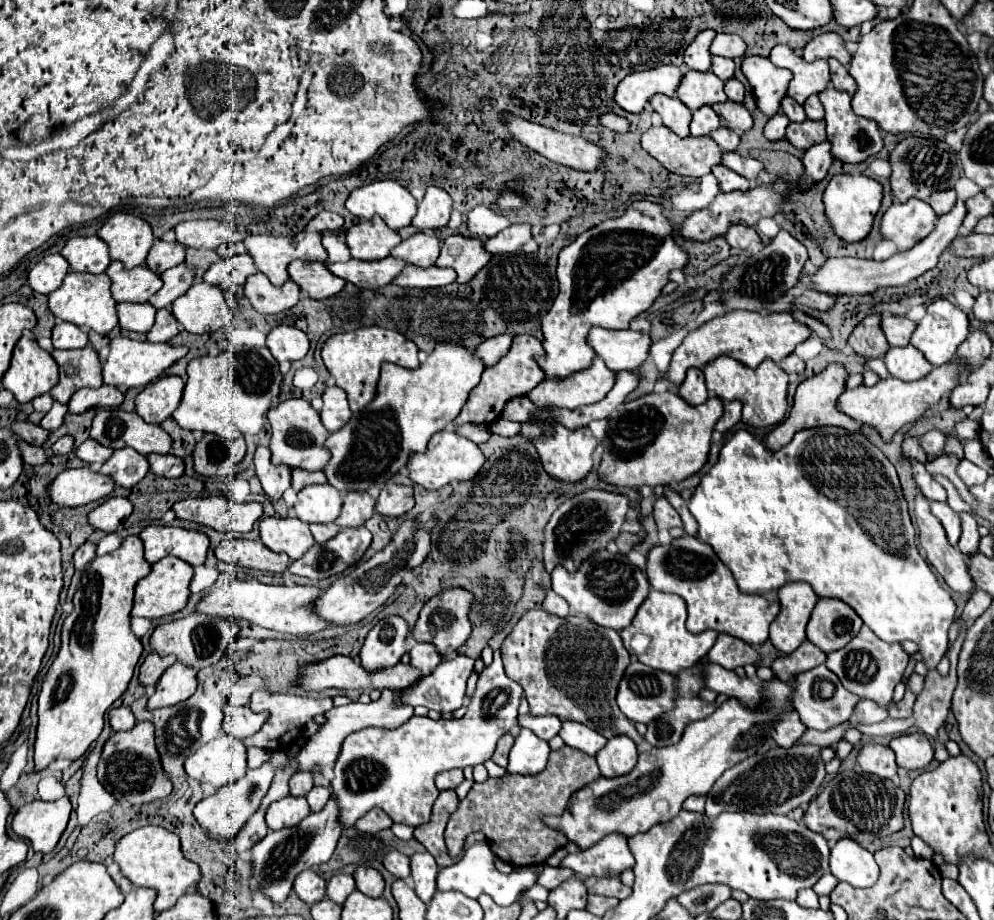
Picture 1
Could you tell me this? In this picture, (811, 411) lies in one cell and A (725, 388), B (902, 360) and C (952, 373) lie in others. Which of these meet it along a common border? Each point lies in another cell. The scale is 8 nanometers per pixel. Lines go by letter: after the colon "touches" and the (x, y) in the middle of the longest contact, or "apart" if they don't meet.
A: touches (783, 419)
B: apart
C: touches (845, 412)

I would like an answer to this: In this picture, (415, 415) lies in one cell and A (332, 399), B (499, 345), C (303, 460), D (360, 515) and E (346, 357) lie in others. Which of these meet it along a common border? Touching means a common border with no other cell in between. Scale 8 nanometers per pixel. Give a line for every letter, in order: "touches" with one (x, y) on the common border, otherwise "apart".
A: touches (343, 425)
B: touches (480, 358)
C: touches (329, 450)
D: touches (356, 490)
E: touches (379, 377)

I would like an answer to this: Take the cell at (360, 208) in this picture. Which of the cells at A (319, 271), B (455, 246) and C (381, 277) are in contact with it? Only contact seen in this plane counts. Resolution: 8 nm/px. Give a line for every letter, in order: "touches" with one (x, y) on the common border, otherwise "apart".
A: apart
B: apart
C: apart

